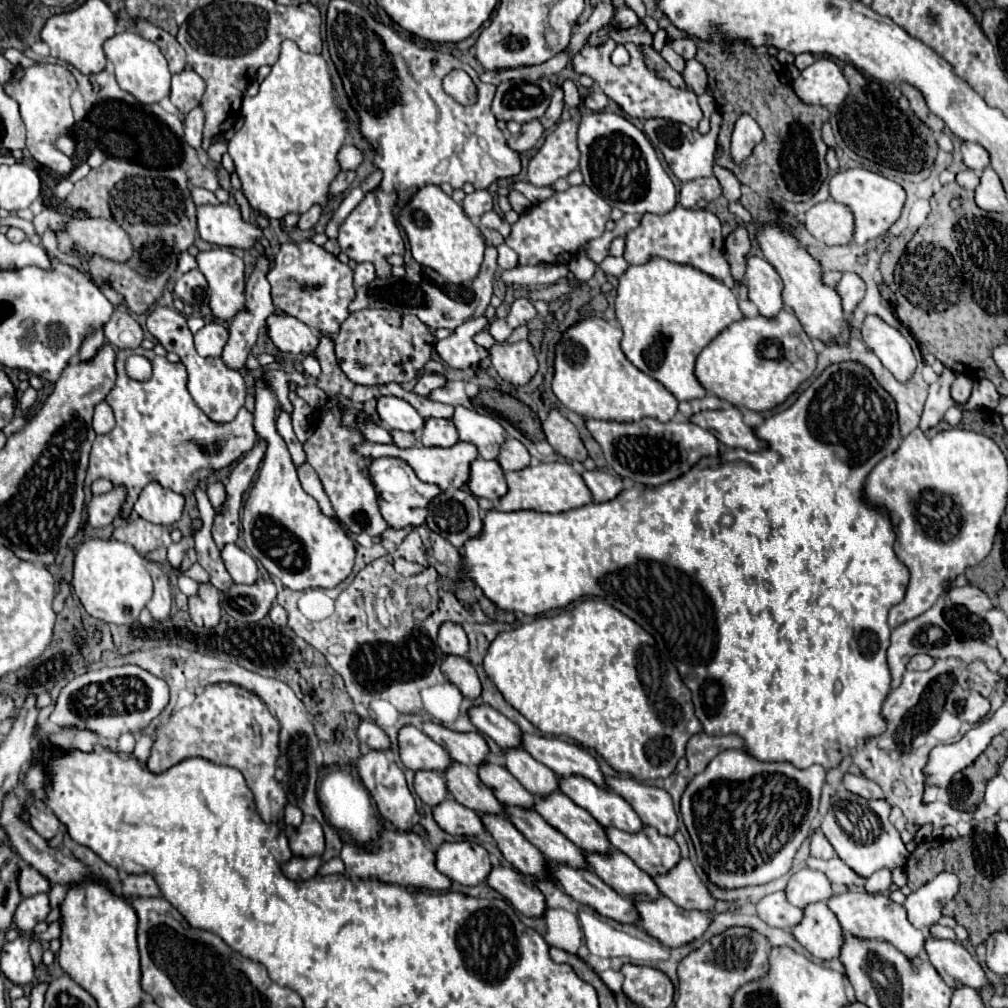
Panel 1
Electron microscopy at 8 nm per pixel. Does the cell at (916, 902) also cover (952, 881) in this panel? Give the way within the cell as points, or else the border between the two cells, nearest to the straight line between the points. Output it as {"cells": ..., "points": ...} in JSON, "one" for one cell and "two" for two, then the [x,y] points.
{"cells":"one","points":[[933,891]]}

